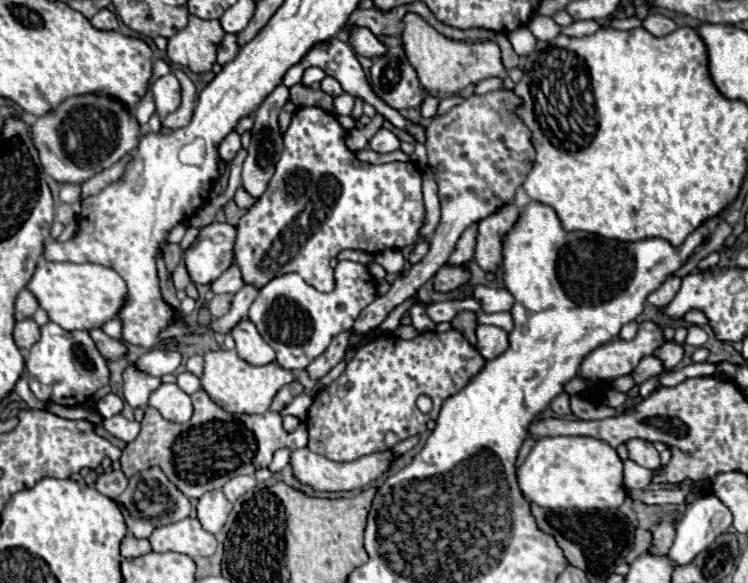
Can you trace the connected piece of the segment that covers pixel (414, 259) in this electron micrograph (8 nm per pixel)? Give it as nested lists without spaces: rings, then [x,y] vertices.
[[[419,241],[419,243],[413,247],[411,255],[409,255],[409,263],[411,263],[411,265],[419,263],[419,261],[421,261],[421,259],[427,255],[427,251],[429,251],[429,243],[425,243],[425,241]]]

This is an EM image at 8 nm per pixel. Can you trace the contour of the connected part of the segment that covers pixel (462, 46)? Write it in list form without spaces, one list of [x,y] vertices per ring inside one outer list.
[[[415,13],[405,15],[405,29],[403,29],[403,47],[407,51],[409,63],[415,67],[419,81],[427,91],[435,91],[441,95],[455,95],[463,91],[467,85],[475,85],[481,79],[499,77],[503,79],[505,87],[513,87],[507,69],[501,61],[501,51],[493,41],[487,43],[465,43],[465,41],[453,41],[437,33],[427,21],[423,21]]]

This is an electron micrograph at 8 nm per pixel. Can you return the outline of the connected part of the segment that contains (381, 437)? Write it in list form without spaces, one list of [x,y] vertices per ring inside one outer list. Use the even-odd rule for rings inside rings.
[[[455,329],[445,333],[427,331],[419,333],[415,339],[401,339],[393,333],[383,333],[369,341],[369,345],[357,349],[353,359],[347,363],[345,371],[337,381],[333,381],[327,389],[323,389],[307,411],[307,431],[309,443],[307,447],[313,453],[319,453],[327,459],[357,459],[359,449],[381,449],[393,447],[399,441],[423,433],[427,429],[429,419],[437,419],[443,401],[455,393],[459,393],[481,369],[485,367],[485,359],[481,353],[469,345],[469,341]],[[429,395],[433,401],[431,413],[421,413],[417,409],[417,397]]]

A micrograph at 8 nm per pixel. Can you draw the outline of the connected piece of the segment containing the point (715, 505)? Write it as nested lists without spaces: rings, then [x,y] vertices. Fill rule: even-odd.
[[[705,493],[699,495],[683,513],[681,521],[677,523],[677,537],[669,549],[669,557],[677,563],[689,563],[691,559],[695,559],[695,555],[699,555],[699,551],[703,551],[703,547],[709,547],[717,535],[721,535],[723,531],[727,531],[731,525],[731,511],[727,505],[721,503],[721,499],[717,499],[713,493]]]

